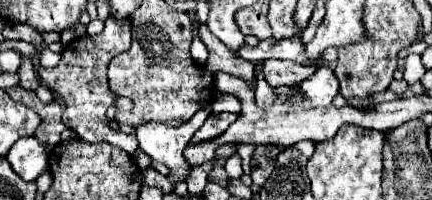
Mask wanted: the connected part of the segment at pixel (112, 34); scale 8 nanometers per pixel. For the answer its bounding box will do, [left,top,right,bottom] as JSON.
[40,17,138,155]

